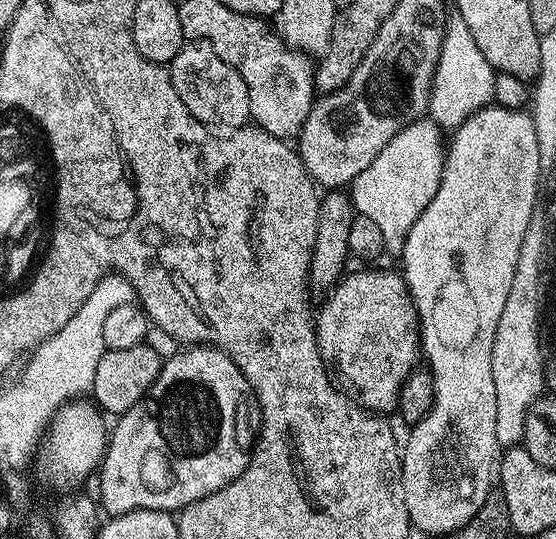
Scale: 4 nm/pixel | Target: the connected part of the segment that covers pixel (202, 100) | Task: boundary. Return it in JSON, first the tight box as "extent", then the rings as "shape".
{"extent":[167,40,250,131],"shape":[[[200,40],[182,45],[179,55],[175,55],[167,68],[179,99],[183,99],[183,107],[187,107],[197,121],[210,127],[222,125],[225,128],[222,130],[232,131],[242,128],[250,120],[247,83],[243,83],[235,67],[223,63],[223,59],[215,55],[211,43]]]}

